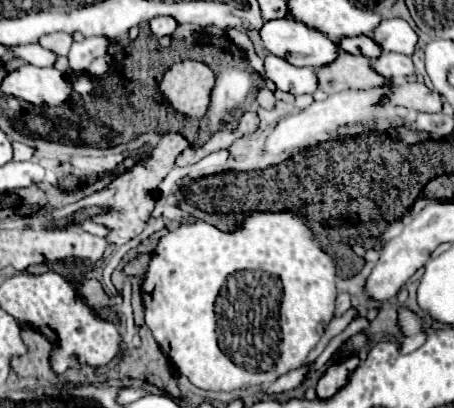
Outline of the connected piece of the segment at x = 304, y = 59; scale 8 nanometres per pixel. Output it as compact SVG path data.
M293 18L271 20L261 28L259 34L261 34L267 50L271 50L271 54L281 56L295 66L319 68L319 66L325 66L325 64L331 64L333 60L337 60L337 56L341 52L339 44L329 40L329 36L325 36L325 32L317 32L317 28L309 28L307 24L301 24L299 20L293 20Z

